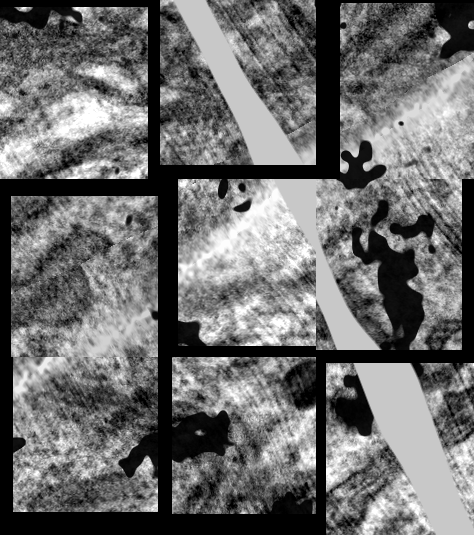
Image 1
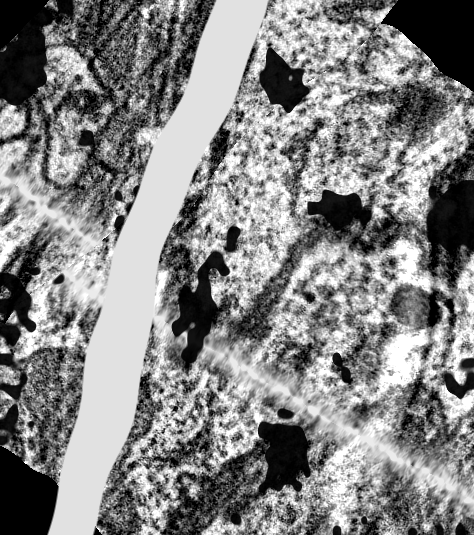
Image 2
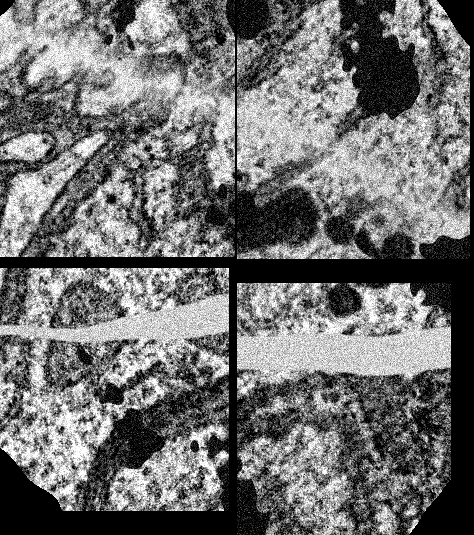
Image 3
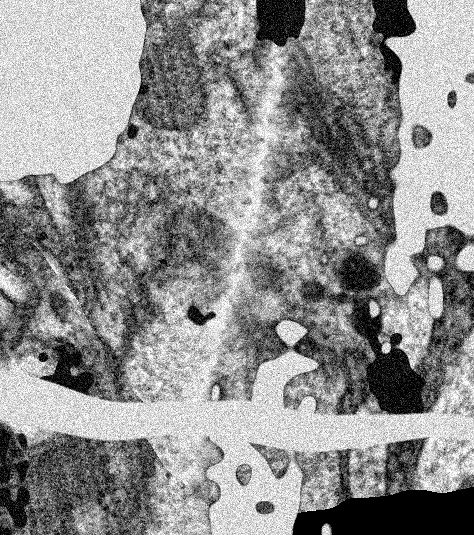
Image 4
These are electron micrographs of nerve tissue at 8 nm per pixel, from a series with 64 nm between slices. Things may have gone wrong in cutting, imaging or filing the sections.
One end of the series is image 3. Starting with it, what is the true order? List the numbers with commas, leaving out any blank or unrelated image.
3, 4, 1, 2

